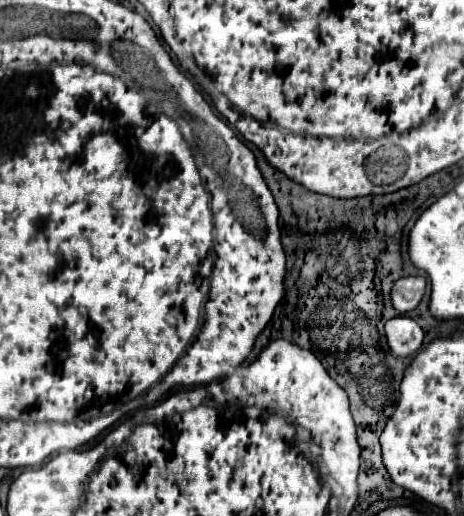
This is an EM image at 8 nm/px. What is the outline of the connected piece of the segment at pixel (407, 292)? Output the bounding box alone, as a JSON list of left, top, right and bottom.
[391,275,427,313]

